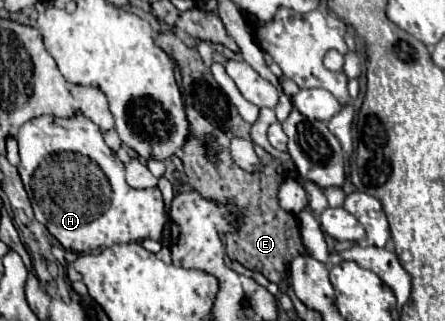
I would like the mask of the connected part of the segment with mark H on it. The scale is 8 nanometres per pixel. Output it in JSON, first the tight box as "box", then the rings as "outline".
{"box":[16,113,166,253],"outline":[[[76,113],[72,119],[54,119],[48,115],[36,117],[24,123],[16,135],[20,147],[20,177],[30,199],[46,217],[46,229],[68,251],[90,253],[94,249],[106,249],[116,243],[130,243],[142,239],[160,239],[166,223],[164,203],[158,187],[136,191],[124,179],[124,165],[116,153],[104,143],[102,131],[84,115]]]}

